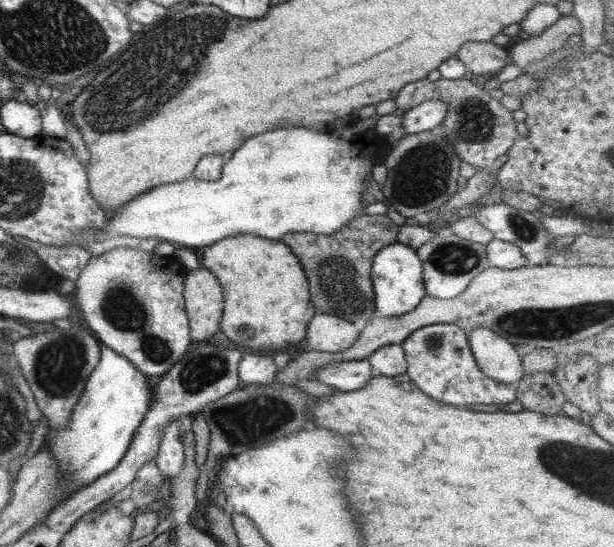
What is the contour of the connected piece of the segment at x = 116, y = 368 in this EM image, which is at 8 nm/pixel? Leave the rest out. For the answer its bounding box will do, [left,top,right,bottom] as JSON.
[45,343,151,492]

